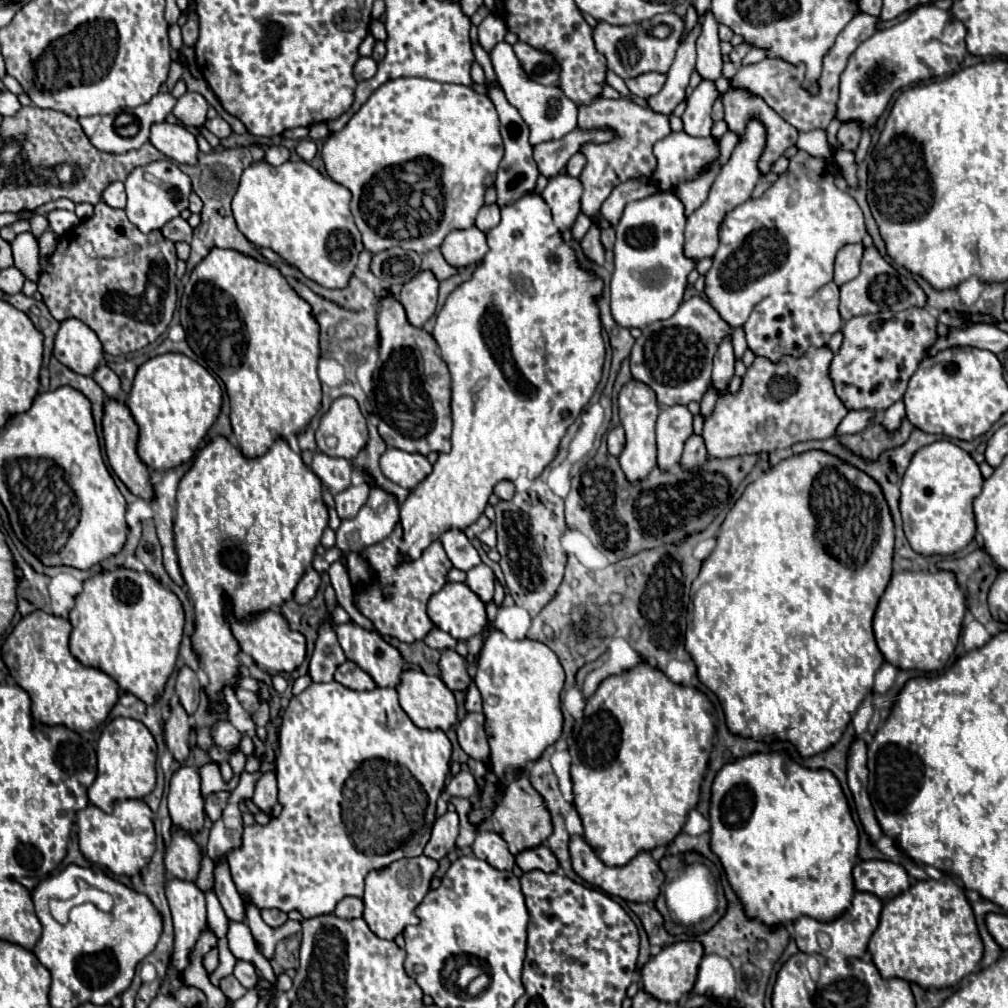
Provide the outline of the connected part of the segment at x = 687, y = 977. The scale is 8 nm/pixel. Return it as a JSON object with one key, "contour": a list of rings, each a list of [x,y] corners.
{"contour":[[[679,941],[679,943],[663,947],[661,953],[655,955],[655,957],[651,957],[645,963],[645,967],[641,969],[643,991],[651,993],[651,997],[655,997],[657,1001],[677,1003],[679,999],[683,999],[685,995],[691,993],[701,959],[703,959],[703,947],[697,941]]]}

